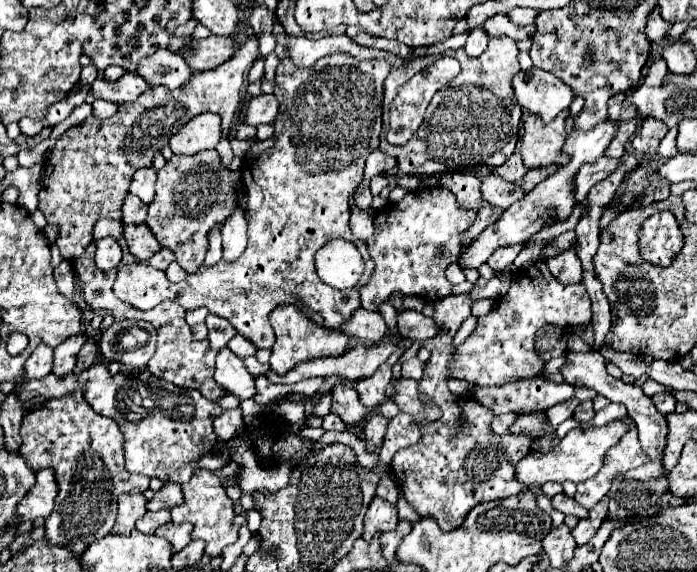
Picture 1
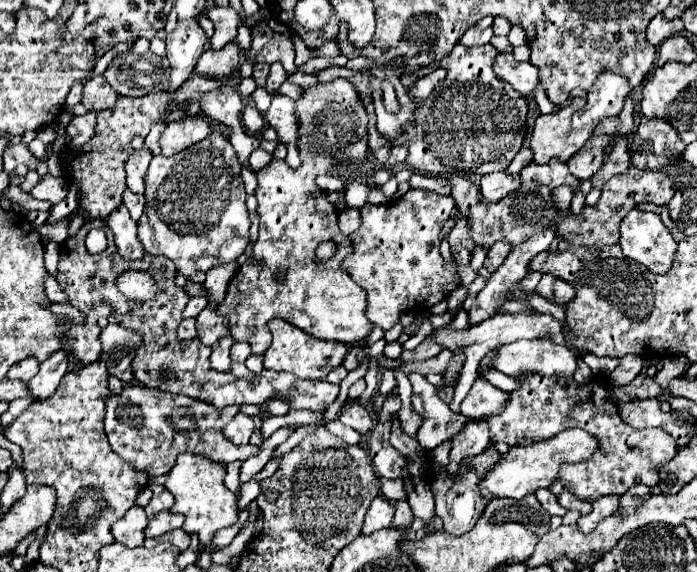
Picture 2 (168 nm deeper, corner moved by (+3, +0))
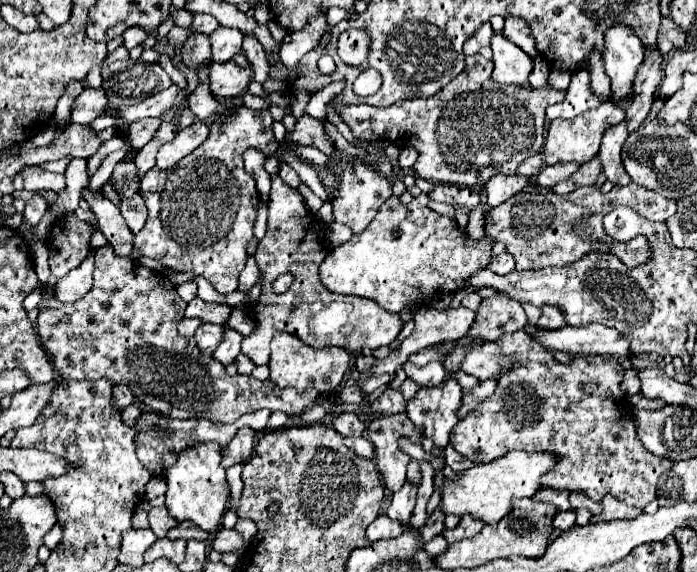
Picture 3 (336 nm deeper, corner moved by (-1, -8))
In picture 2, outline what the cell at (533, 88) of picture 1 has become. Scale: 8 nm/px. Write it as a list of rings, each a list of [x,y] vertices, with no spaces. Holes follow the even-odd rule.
[[[499,52],[493,64],[495,74],[509,82],[521,96],[533,98],[533,88],[537,84],[537,68],[531,62],[517,62],[513,52]]]

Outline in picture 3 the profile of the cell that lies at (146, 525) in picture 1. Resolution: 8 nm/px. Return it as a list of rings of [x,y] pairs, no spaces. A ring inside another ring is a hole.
[[[177,524],[173,526],[169,532],[167,532],[167,538],[171,540],[177,540],[177,538],[185,538],[185,540],[207,540],[209,534],[207,532],[201,532],[201,528],[197,528],[195,524]]]

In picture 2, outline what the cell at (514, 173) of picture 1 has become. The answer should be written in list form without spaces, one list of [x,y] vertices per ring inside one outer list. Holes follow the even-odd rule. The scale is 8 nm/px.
[[[523,146],[521,148],[521,152],[517,152],[517,156],[513,158],[513,162],[509,164],[509,172],[511,174],[519,174],[525,166],[529,166],[533,162],[533,152],[531,152],[531,148],[529,146]]]

